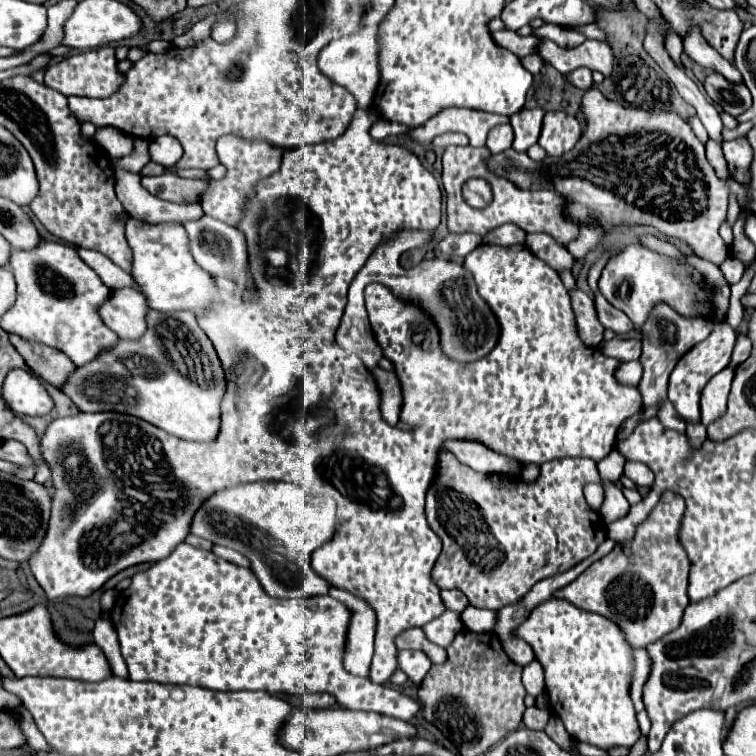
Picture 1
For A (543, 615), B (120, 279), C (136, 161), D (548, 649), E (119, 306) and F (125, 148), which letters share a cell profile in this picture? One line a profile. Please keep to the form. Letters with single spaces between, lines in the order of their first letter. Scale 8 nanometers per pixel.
A D
B
C
E
F

